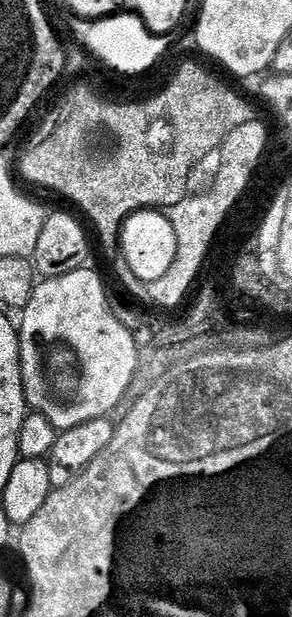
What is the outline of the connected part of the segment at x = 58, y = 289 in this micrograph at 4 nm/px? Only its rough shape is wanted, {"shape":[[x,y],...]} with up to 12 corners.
{"shape":[[99,273],[37,282],[24,399],[57,432],[111,416],[138,362]]}

